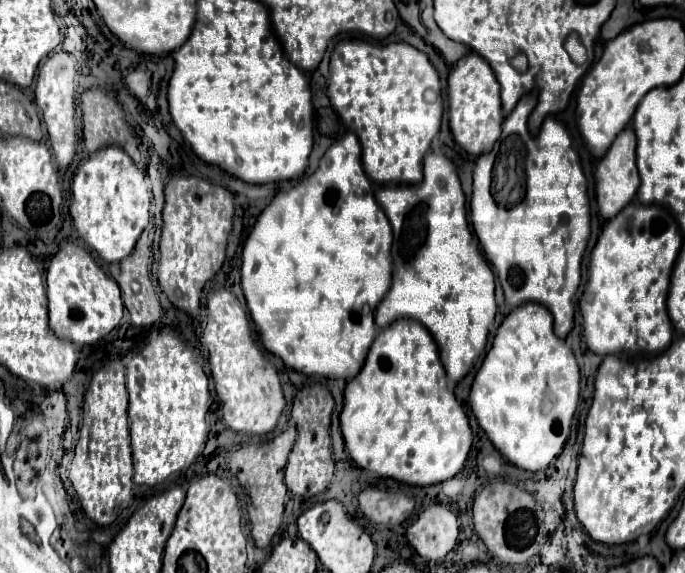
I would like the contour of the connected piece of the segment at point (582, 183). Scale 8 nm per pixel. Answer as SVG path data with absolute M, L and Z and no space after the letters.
M536 93L524 95L518 101L516 109L504 119L502 135L500 135L500 141L504 141L510 135L518 135L522 137L526 145L528 155L526 155L526 195L524 199L510 209L494 201L490 193L490 185L492 185L494 159L498 155L498 145L496 145L492 151L482 153L476 159L474 191L470 199L470 219L472 219L474 233L480 241L480 247L484 251L484 257L488 259L494 275L500 279L508 307L518 307L526 301L542 303L554 315L556 335L564 339L572 331L572 325L574 325L574 301L572 299L580 287L580 265L582 265L582 255L586 251L586 243L590 237L590 205L588 205L588 195L586 195L586 177L582 173L578 153L572 149L572 137L568 135L566 125L556 119L546 119L538 135L532 135L528 129L528 117L534 105L536 105Z

